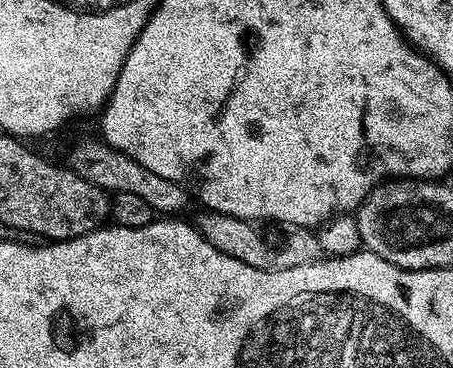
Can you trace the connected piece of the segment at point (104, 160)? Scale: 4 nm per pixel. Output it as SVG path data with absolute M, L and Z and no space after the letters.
M98 137L95 138L87 138L72 148L70 169L81 175L87 182L100 186L102 190L133 192L136 196L142 196L149 203L149 208L155 210L156 215L182 215L179 213L186 208L187 198L189 202L189 192L184 186L173 180L165 180L165 176L157 176L157 172L149 172L149 168L137 164L137 160L133 160L128 154L114 150L108 142L102 141Z

